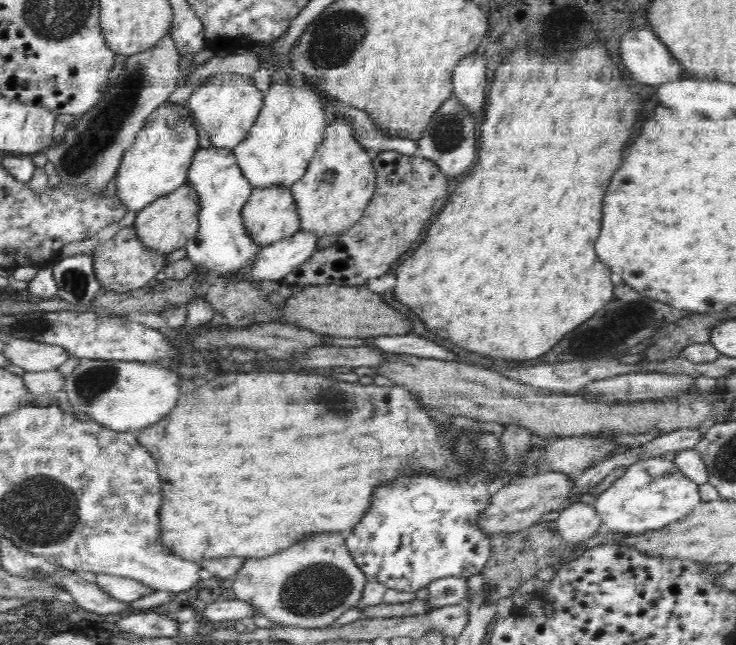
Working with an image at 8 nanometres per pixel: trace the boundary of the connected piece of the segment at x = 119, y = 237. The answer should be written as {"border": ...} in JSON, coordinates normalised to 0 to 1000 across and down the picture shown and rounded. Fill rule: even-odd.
{"border":[[[178,349],[166,352],[152,369],[136,375],[125,395],[129,403],[130,428],[137,443],[163,454],[207,439],[212,425],[227,411],[230,392],[209,388],[202,378],[190,372],[186,353]]]}

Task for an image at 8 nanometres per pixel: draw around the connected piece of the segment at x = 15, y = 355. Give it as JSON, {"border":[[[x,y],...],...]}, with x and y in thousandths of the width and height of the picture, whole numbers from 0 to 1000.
{"border":[[[19,524],[4,541],[15,564],[38,574],[65,574],[87,564],[96,549],[83,533]]]}

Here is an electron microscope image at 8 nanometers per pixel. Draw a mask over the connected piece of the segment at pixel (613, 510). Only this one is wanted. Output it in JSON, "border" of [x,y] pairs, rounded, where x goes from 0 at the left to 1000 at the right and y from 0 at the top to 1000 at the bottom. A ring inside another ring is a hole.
{"border":[[[891,709],[855,721],[848,738],[834,744],[825,760],[813,766],[804,783],[821,822],[872,829],[924,808],[954,778],[947,747],[927,733],[913,715]]]}

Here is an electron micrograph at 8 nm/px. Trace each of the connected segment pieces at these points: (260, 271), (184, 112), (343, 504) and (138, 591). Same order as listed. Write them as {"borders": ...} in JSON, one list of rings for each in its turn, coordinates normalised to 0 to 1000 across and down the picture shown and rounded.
{"borders":[[[[408,353],[394,366],[357,380],[344,412],[344,431],[385,433],[399,412],[416,406],[429,391],[435,366]]],[[[227,158],[212,167],[212,171],[201,180],[196,195],[185,206],[182,222],[177,226],[164,248],[163,257],[159,260],[159,291],[163,307],[173,316],[175,326],[189,327],[201,319],[207,310],[212,310],[215,304],[234,298],[239,291],[245,291],[254,284],[255,268],[262,257],[262,248],[266,239],[274,233],[272,228],[272,211],[269,211],[269,198],[266,198],[266,186],[251,158]]],[[[365,567],[360,577],[344,575],[344,571],[338,574],[323,574],[319,578],[307,578],[302,580],[302,583],[296,583],[293,589],[287,589],[273,598],[264,611],[251,609],[253,614],[247,614],[247,620],[242,623],[239,628],[239,636],[234,636],[231,642],[228,642],[228,648],[223,648],[220,654],[215,654],[212,660],[202,660],[185,668],[185,684],[188,684],[188,690],[193,695],[198,695],[201,701],[204,701],[204,707],[209,707],[209,713],[212,713],[212,722],[215,722],[215,735],[217,735],[217,763],[220,763],[220,781],[217,781],[217,791],[215,791],[215,809],[217,809],[217,822],[212,822],[212,836],[216,837],[216,845],[220,845],[223,851],[228,853],[231,859],[234,859],[239,865],[245,865],[253,870],[266,870],[269,873],[281,867],[291,865],[303,865],[307,862],[326,862],[340,865],[356,865],[356,862],[364,862],[364,859],[372,859],[375,853],[383,853],[386,847],[391,847],[391,843],[397,843],[405,831],[410,831],[410,828],[416,828],[416,825],[432,825],[432,822],[476,822],[480,819],[488,808],[489,800],[495,797],[495,791],[500,788],[500,775],[503,775],[503,763],[505,763],[505,753],[511,753],[511,750],[516,750],[519,744],[527,744],[527,741],[535,741],[538,735],[535,735],[535,729],[541,726],[541,719],[550,719],[552,715],[556,715],[556,719],[560,722],[565,722],[565,726],[572,726],[577,722],[580,729],[594,729],[594,732],[602,732],[602,735],[614,735],[614,729],[617,729],[617,718],[614,718],[614,712],[611,712],[611,705],[609,705],[609,699],[598,690],[598,684],[595,684],[595,673],[592,673],[592,656],[590,651],[583,647],[579,639],[572,633],[573,626],[564,616],[557,612],[554,606],[549,600],[542,600],[534,597],[534,600],[518,600],[511,595],[500,595],[495,597],[490,594],[478,594],[469,592],[465,589],[459,589],[459,586],[450,580],[447,583],[439,583],[438,580],[427,580],[427,578],[406,578],[406,577],[390,577],[390,575],[372,575],[370,574],[370,567]]],[[[133,890],[130,904],[145,915],[155,927],[171,933],[179,933],[193,927],[193,924],[209,921],[209,916],[213,915],[213,912],[196,905],[190,899],[155,890]]]]}

